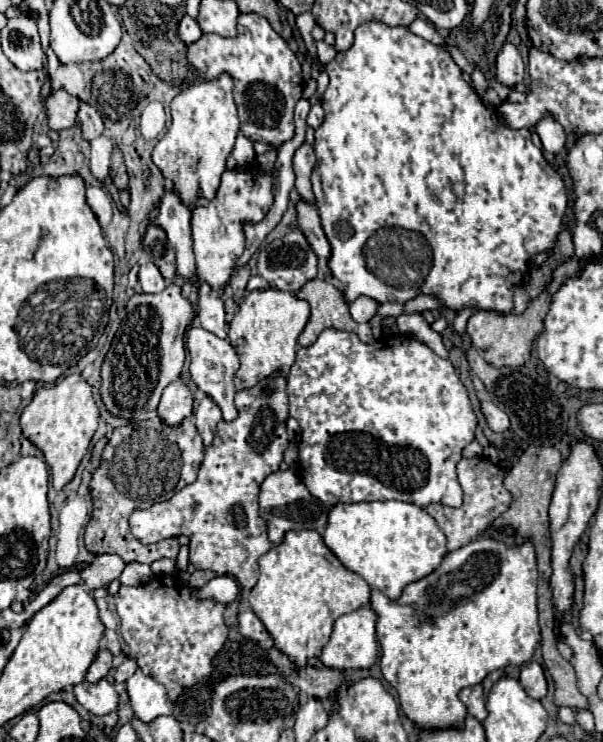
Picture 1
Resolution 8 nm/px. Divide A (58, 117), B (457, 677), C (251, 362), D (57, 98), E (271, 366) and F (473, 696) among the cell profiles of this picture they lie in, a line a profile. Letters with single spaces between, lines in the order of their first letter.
A D
B
C E
F

